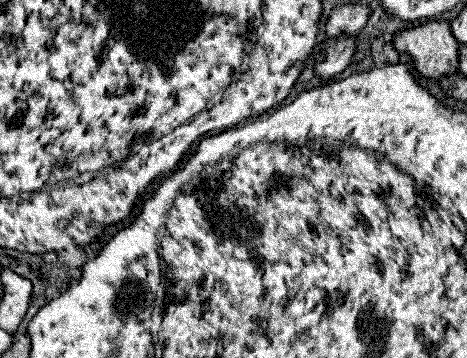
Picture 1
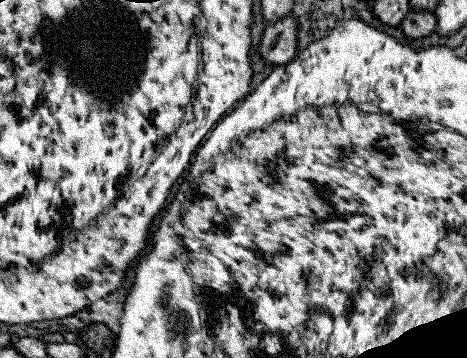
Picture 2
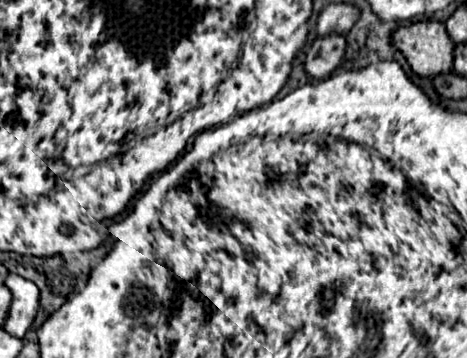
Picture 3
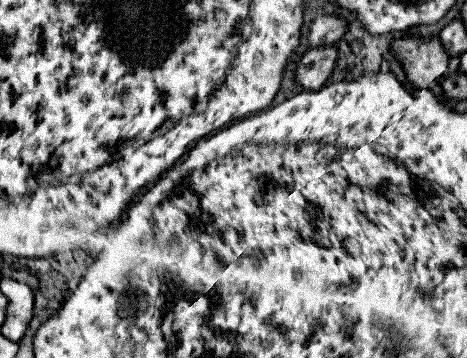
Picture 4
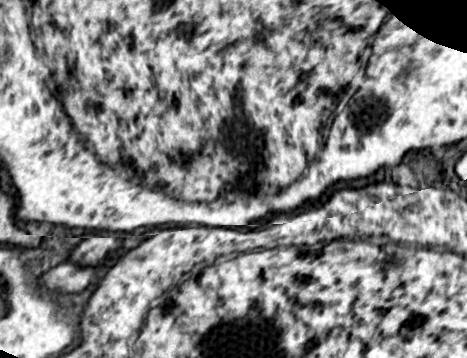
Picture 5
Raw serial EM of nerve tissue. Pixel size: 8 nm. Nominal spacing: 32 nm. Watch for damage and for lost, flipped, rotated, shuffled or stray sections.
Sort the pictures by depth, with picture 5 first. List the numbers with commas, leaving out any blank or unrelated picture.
5, 1, 3, 4, 2

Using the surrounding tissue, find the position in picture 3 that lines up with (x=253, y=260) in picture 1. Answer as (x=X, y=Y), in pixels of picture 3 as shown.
(x=247, y=256)

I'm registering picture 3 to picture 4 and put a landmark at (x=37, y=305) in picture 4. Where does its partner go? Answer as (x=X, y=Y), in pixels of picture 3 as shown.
(x=43, y=302)

